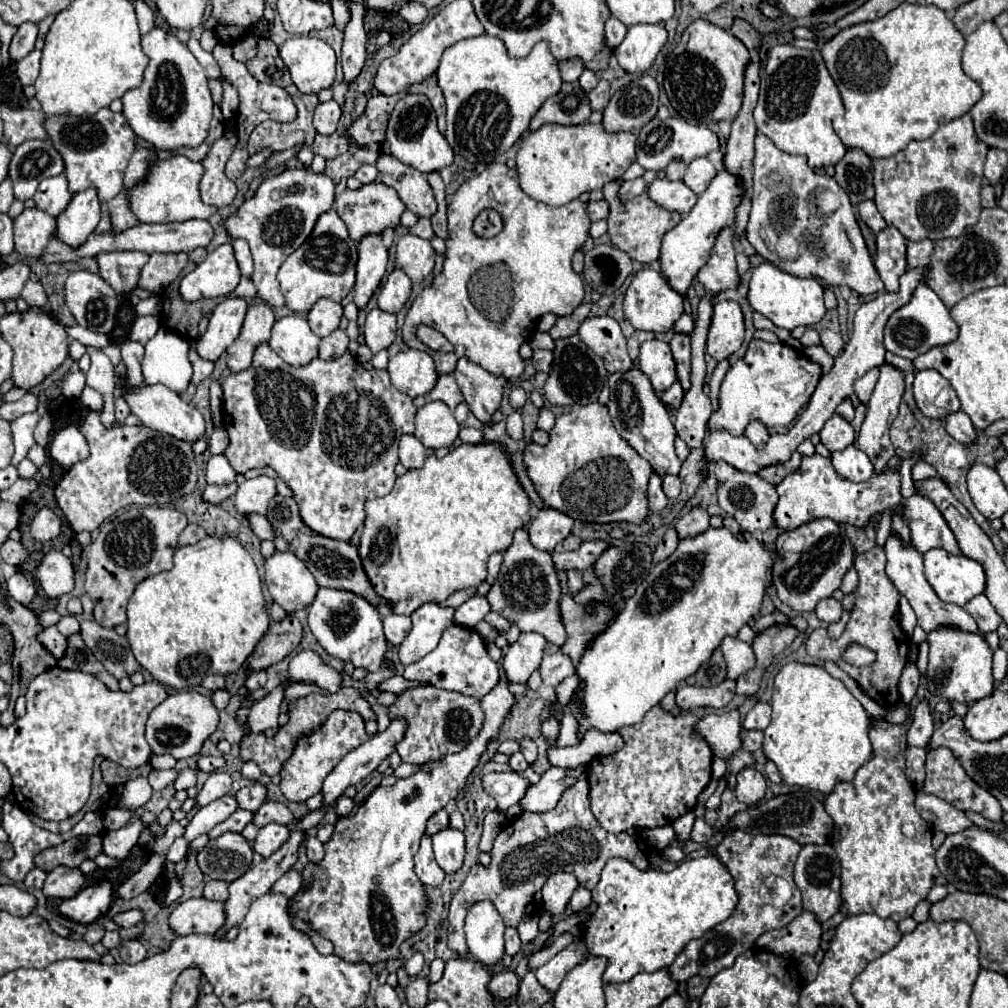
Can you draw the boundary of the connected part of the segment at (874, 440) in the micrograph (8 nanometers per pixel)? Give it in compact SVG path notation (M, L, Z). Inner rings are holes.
M882 365L880 367L880 379L876 383L876 389L872 393L872 399L868 403L868 413L866 413L866 419L862 423L862 429L860 429L860 435L856 439L856 447L860 447L872 461L874 465L874 471L876 473L882 473L888 459L894 455L894 447L890 443L890 437L888 437L888 429L892 425L892 421L896 419L898 415L898 407L902 403L902 395L904 395L904 371L892 367L892 365Z

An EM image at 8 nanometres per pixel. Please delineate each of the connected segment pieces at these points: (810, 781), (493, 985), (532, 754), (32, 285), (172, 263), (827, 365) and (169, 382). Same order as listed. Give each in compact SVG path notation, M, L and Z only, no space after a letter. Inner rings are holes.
M792 661L780 669L774 679L772 693L772 723L764 731L764 755L774 761L782 779L788 785L808 787L822 793L832 793L838 781L852 781L856 771L872 757L868 739L870 715L864 711L860 701L844 687L842 681L834 679L824 667Z
M506 969L506 971L498 973L498 975L492 975L492 979L488 981L486 989L492 995L494 1003L498 1003L498 1001L502 1001L502 999L506 999L510 995L516 995L516 991L518 991L518 977L516 977L516 973Z
M524 739L524 741L520 743L520 751L522 751L522 755L526 757L526 761L528 761L528 763L534 767L534 763L536 763L536 759L538 759L538 751L536 751L534 741Z
M28 281L22 289L22 299L28 305L36 305L36 307L46 307L46 293L44 287L40 285L40 281Z
M152 253L150 261L140 273L140 287L152 293L160 293L180 275L180 271L186 267L186 259L186 253Z
M821 345L805 347L803 353L810 360L819 363L824 371L825 369L831 369L833 365L832 358Z
M160 329L148 343L142 359L144 385L166 385L174 393L184 393L192 379L188 359L190 343L176 333Z

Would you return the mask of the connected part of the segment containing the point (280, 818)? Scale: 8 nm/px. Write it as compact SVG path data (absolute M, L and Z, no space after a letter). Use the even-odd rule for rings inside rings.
M266 801L256 813L252 823L260 829L268 823L280 823L280 825L290 825L294 821L294 815L288 811L288 807L284 803L274 803L274 801Z

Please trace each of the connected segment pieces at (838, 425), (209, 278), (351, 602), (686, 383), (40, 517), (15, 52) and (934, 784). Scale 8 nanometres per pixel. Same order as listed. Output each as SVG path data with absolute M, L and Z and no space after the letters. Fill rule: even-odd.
M834 413L824 425L824 433L820 431L820 439L830 451L840 451L854 443L854 429L844 417Z
M222 245L208 253L208 257L182 279L180 295L184 301L224 297L236 289L238 281L240 269L232 245Z
M320 587L314 603L310 605L308 613L308 627L314 633L316 641L326 649L336 659L342 659L344 663L352 663L354 667L362 667L368 673L374 673L382 667L384 655L388 649L388 641L382 631L382 619L378 613L378 607L366 601L364 597L350 593L350 591L340 591L332 587ZM342 613L352 613L354 623L350 627L340 627L336 619Z
M674 333L672 341L670 341L670 349L672 349L674 361L676 361L678 379L684 387L684 391L688 391L688 387L690 387L690 335Z
M48 507L40 509L32 523L30 523L30 531L32 531L32 537L36 541L48 541L52 537L58 537L60 533L60 519L56 517L54 511L50 511Z
M24 23L24 25L20 25L18 33L14 35L14 39L10 43L10 57L14 61L24 59L34 49L36 37L38 37L38 25L36 23Z
M928 745L928 755L926 755L926 781L924 781L922 791L948 801L950 805L954 805L960 811L976 811L982 817L990 819L990 821L1002 821L1002 807L1000 807L998 799L990 791L982 789L972 777L968 777L968 773L964 771L960 759L948 747L936 747L936 749L932 749Z

